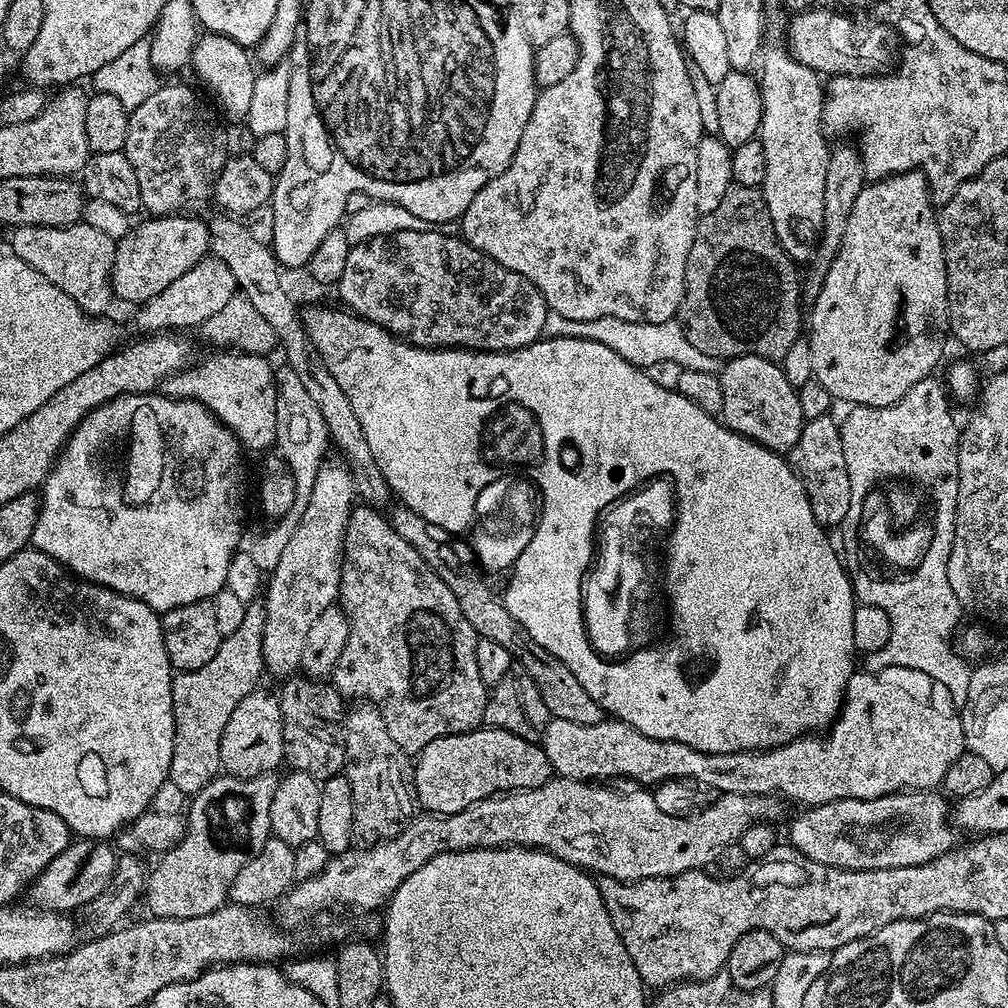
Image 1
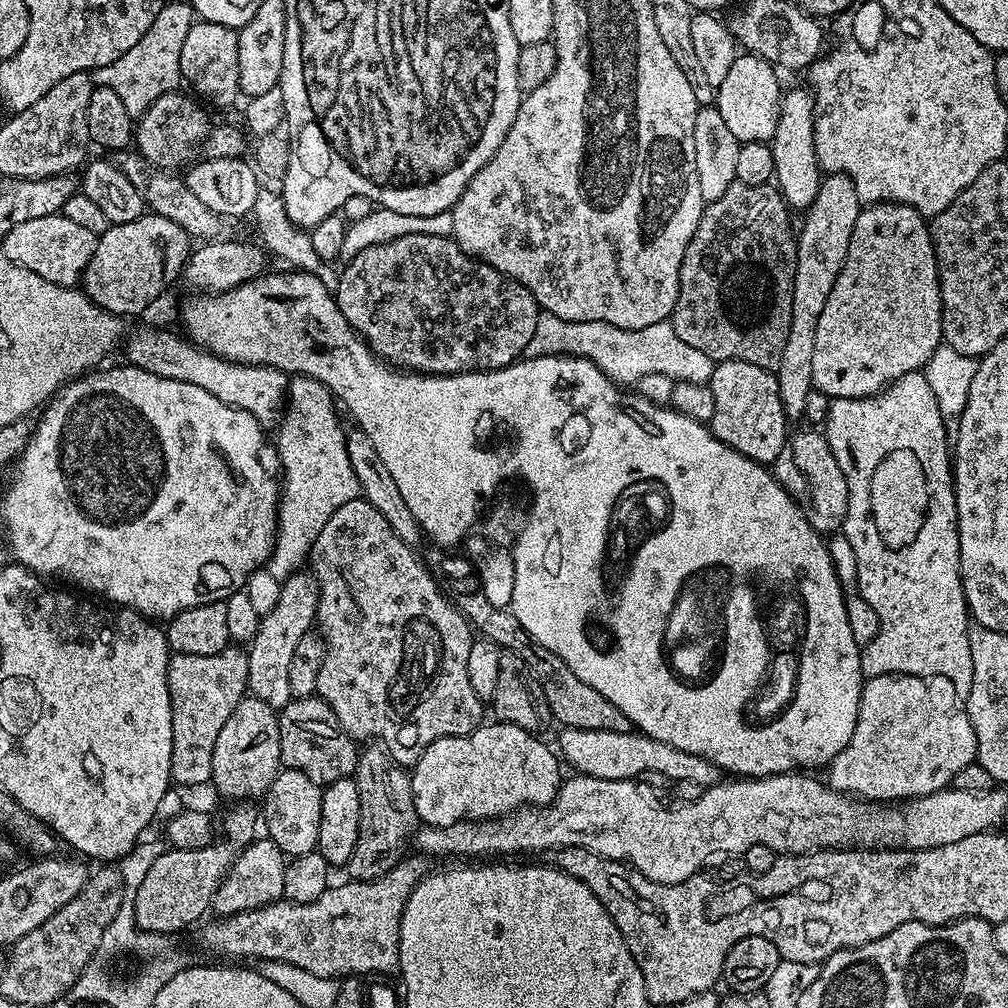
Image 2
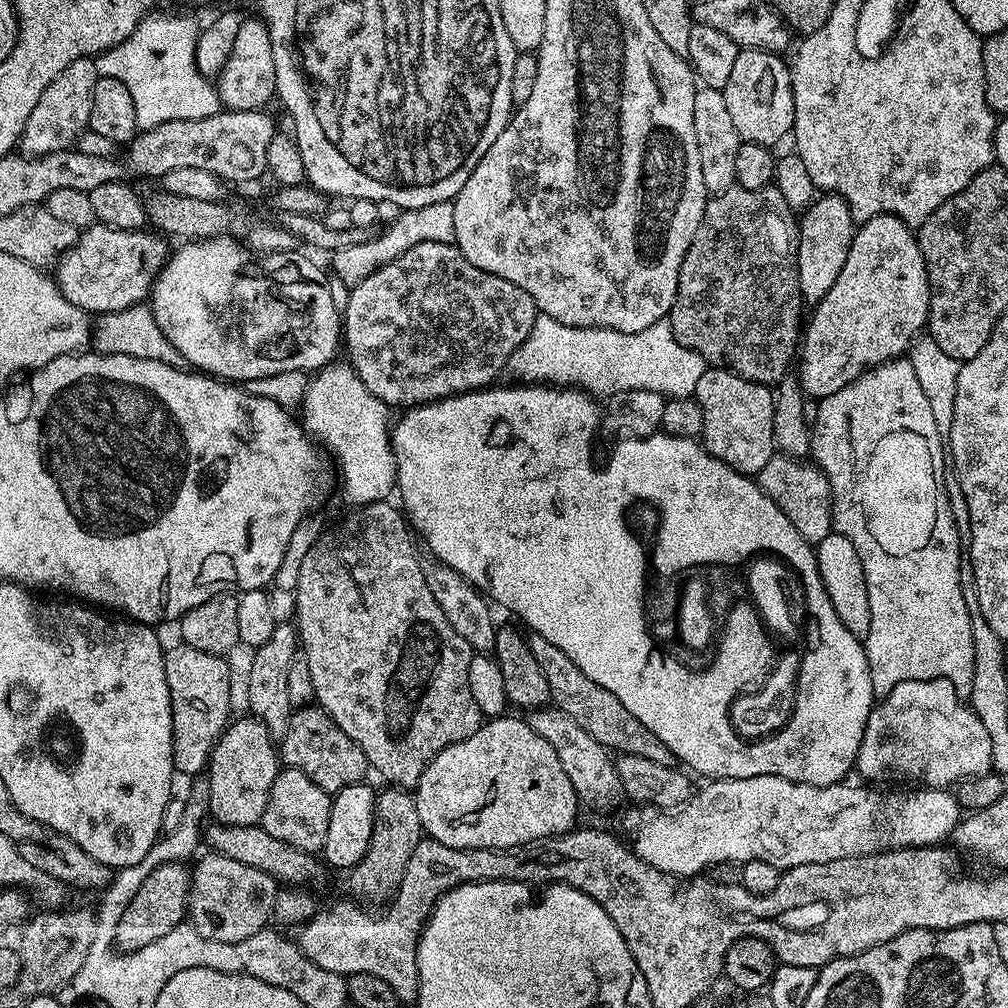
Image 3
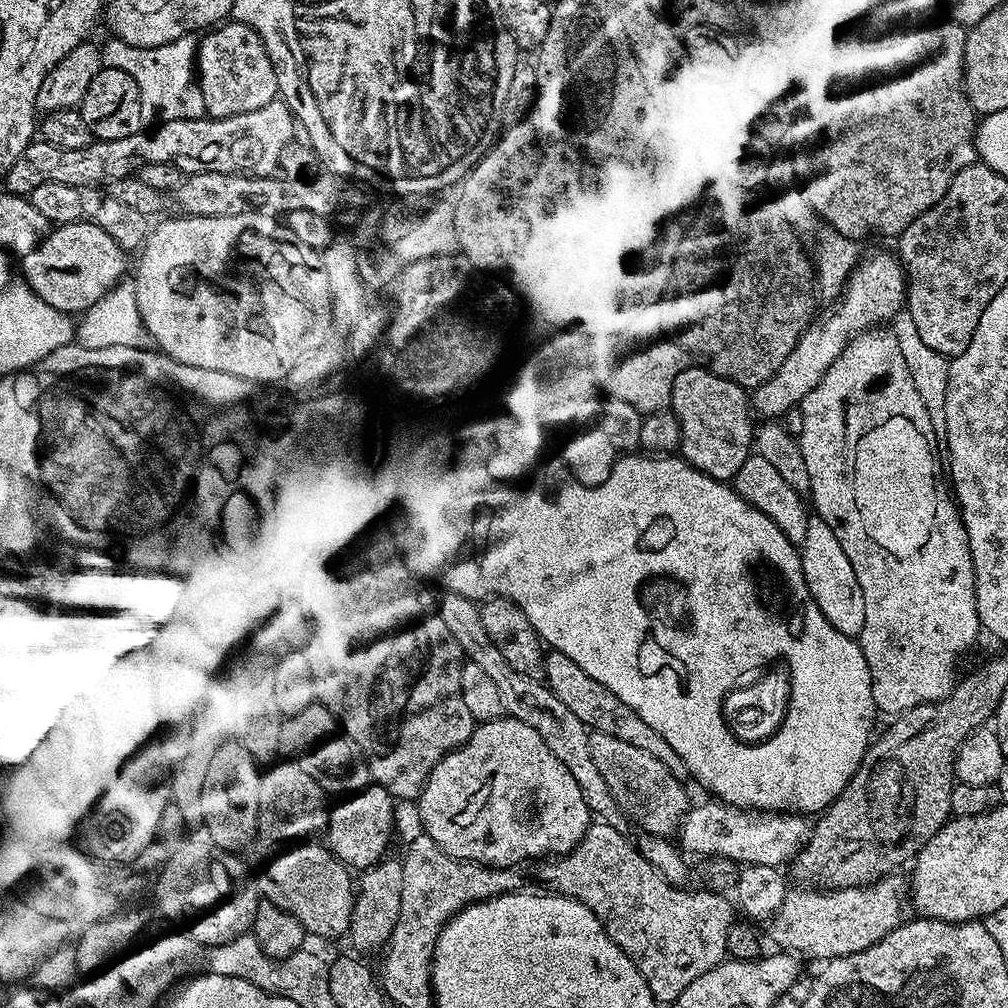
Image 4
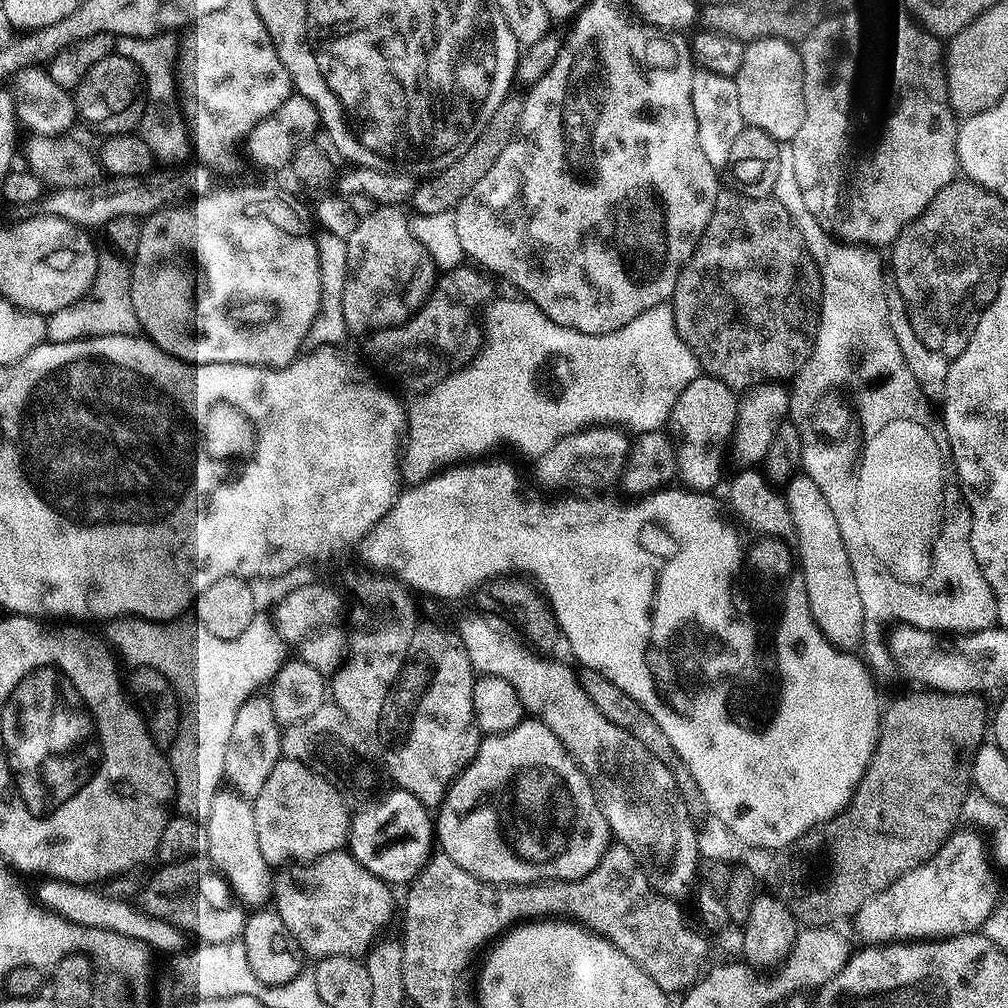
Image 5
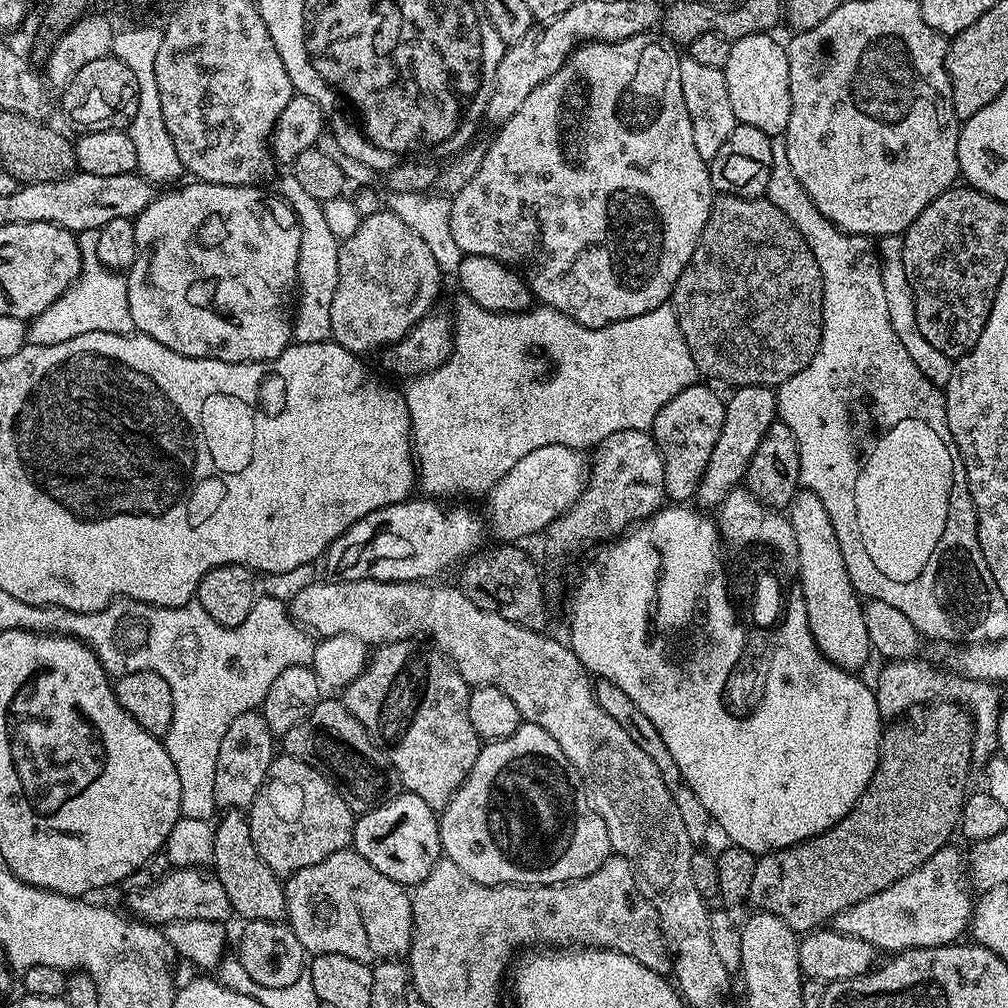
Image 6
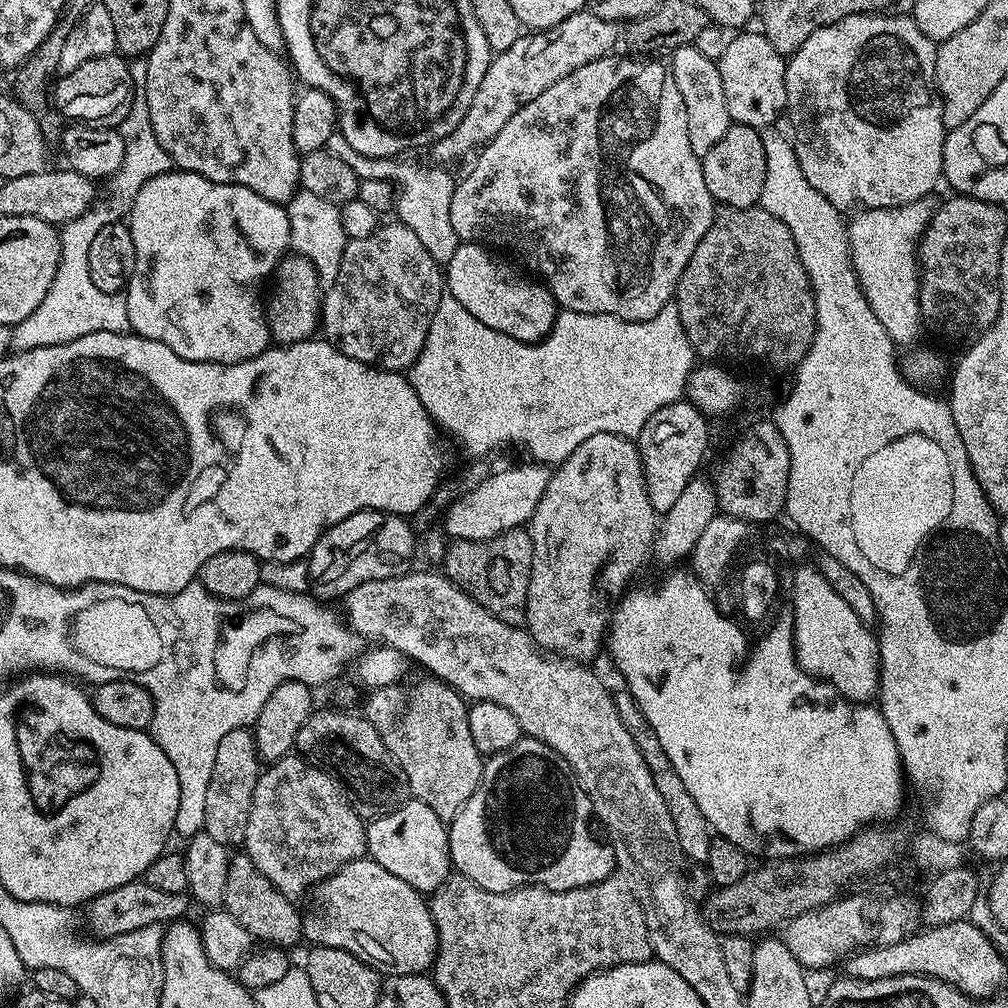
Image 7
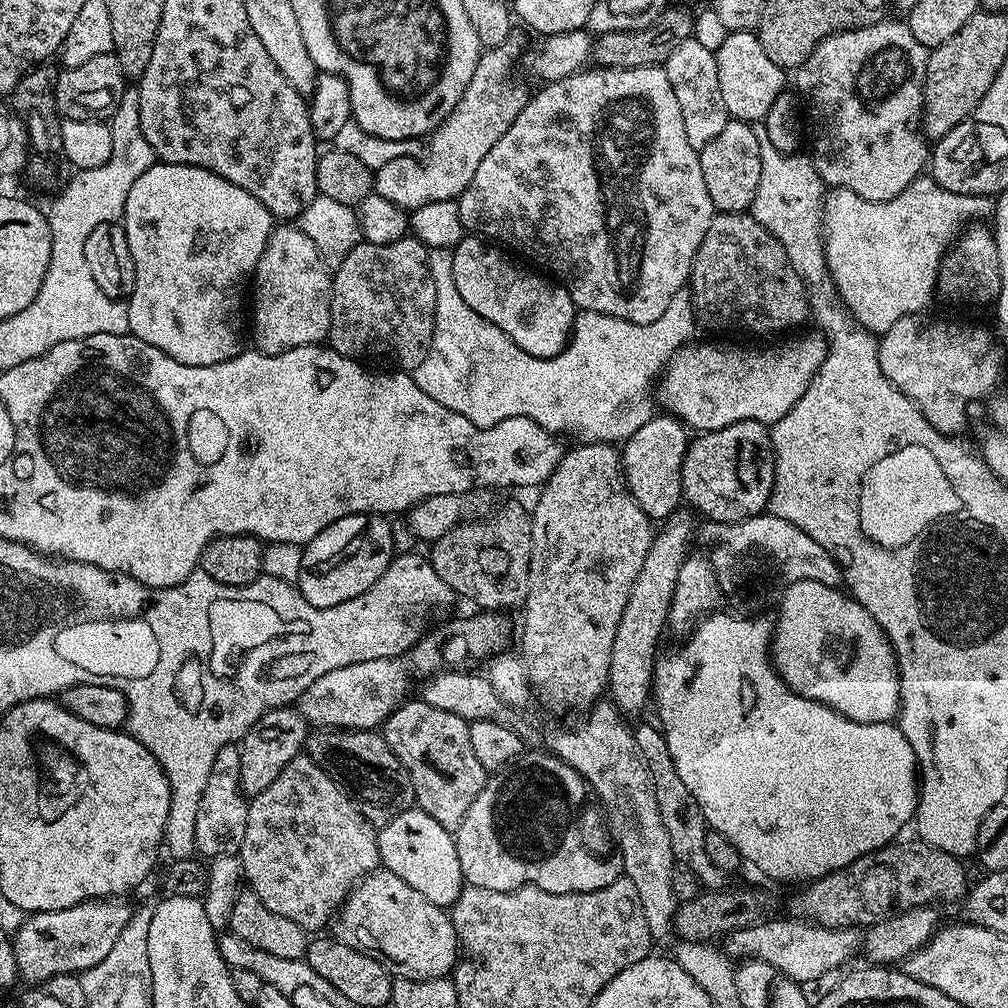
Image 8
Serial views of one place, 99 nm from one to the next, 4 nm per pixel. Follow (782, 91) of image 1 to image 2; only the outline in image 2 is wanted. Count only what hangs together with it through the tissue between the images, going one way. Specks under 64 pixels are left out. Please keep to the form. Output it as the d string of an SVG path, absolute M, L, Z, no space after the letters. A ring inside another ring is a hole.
M807 87L792 88L780 97L780 117L771 145L774 154L775 187L780 189L789 209L807 210L820 189L822 173L814 148L814 102Z

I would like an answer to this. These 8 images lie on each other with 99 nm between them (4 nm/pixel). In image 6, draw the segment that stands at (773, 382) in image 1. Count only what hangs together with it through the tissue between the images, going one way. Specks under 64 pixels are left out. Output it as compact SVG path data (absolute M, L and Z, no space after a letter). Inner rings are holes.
M707 383L691 384L682 394L674 394L662 410L658 410L658 418L654 418L650 435L660 448L664 459L664 494L672 502L688 502L695 497L698 482L702 482L702 474L706 470L706 462L710 462L710 454L714 454L714 442L718 442L718 434L722 434L725 401Z

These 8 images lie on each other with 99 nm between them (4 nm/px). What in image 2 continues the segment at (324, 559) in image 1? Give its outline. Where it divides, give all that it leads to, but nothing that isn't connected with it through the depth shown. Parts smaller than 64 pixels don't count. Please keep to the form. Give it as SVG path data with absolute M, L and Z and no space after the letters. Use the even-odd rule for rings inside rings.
M311 571L295 572L290 579L281 583L278 602L265 616L259 617L257 632L247 645L248 692L258 697L266 706L277 710L285 708L293 700L290 690L290 661L302 634L313 631L316 624L316 607L320 601L320 591L316 577Z

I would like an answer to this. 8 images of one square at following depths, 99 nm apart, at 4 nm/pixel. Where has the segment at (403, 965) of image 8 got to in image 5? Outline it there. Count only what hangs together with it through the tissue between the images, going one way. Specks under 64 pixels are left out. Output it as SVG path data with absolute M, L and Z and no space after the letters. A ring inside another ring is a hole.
M351 851L328 852L307 862L281 867L272 881L274 910L305 953L313 957L367 953L392 918L393 889L359 864Z

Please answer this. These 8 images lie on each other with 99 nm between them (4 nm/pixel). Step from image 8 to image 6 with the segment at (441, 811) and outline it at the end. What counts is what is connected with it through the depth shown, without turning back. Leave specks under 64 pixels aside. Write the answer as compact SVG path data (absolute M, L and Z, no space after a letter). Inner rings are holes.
M410 639L379 645L371 653L364 672L343 689L342 702L386 749L401 785L422 798L426 806L443 810L452 801L452 795L464 785L482 747L480 735L470 723L469 691L470 685L439 648Z

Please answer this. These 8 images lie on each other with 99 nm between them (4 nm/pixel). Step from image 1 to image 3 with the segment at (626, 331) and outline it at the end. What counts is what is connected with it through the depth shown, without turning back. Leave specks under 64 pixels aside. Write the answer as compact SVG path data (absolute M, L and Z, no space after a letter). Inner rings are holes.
M537 315L534 326L508 360L507 371L524 384L571 386L596 398L626 390L650 390L660 396L692 396L705 370L704 359L674 338L671 319L665 318L637 332L609 328L575 328Z

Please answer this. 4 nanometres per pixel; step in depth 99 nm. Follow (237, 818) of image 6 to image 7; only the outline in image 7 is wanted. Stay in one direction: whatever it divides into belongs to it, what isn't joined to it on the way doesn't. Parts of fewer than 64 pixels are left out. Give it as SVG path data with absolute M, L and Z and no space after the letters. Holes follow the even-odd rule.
M246 854L233 855L228 861L226 870L226 894L222 905L223 911L229 912L252 936L253 941L259 942L264 946L273 946L281 950L289 950L296 943L304 940L304 918L301 909L293 901L284 896L254 866L254 862ZM261 940L261 941L260 941Z

